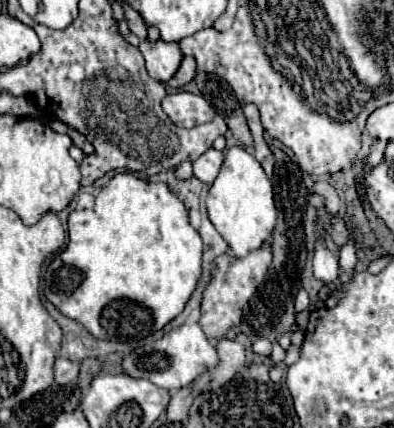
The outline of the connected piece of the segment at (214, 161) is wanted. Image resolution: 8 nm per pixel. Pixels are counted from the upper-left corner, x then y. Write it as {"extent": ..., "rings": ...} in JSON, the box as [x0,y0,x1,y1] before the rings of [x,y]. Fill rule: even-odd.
{"extent":[192,149,224,185],"rings":[[[208,149],[206,153],[202,153],[192,165],[194,165],[194,177],[200,179],[202,183],[210,185],[214,183],[214,179],[218,177],[218,171],[222,167],[224,161],[224,153],[216,151],[216,149]]]}

